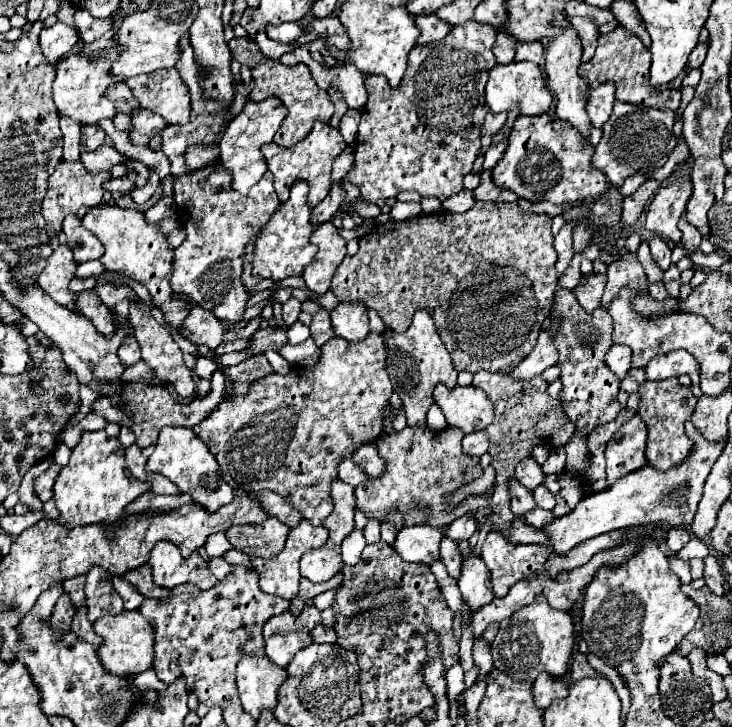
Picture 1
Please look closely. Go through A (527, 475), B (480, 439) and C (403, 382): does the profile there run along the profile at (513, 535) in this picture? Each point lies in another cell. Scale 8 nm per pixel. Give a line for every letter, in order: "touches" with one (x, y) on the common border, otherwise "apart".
A: apart
B: touches (464, 451)
C: touches (416, 423)

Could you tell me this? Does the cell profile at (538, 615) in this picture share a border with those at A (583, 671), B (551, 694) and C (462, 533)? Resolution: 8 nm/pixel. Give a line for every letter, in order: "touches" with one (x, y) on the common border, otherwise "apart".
A: touches (570, 664)
B: touches (549, 674)
C: apart

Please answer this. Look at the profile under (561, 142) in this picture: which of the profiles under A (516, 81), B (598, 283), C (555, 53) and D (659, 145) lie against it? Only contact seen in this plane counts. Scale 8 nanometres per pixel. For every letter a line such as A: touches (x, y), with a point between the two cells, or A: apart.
A: touches (534, 115)
B: apart
C: touches (574, 128)
D: touches (599, 169)

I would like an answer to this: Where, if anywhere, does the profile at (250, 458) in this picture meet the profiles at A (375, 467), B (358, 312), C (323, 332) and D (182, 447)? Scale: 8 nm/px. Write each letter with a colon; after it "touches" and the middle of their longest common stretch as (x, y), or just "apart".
A: touches (360, 445)
B: touches (351, 340)
C: touches (328, 341)
D: touches (214, 458)

